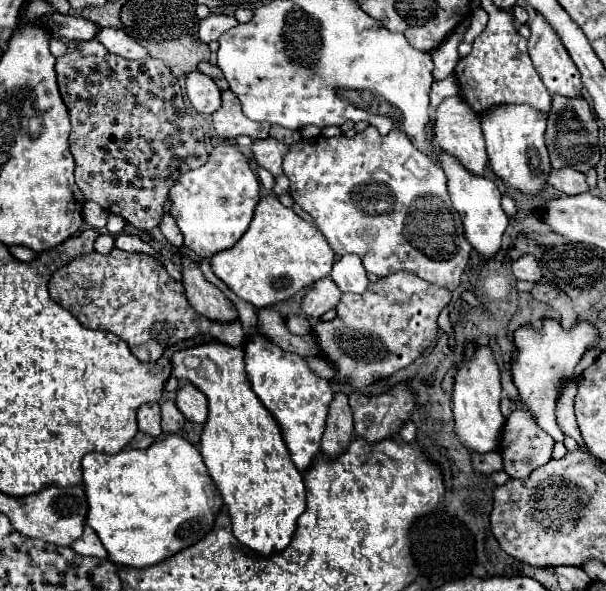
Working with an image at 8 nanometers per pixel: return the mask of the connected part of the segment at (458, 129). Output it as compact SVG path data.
M449 97L437 107L435 141L445 153L453 155L469 173L483 175L485 165L487 165L487 153L485 153L485 141L483 141L483 133L481 133L481 119L479 119L479 115L469 111L469 107L465 107L465 103L461 103L461 99Z

